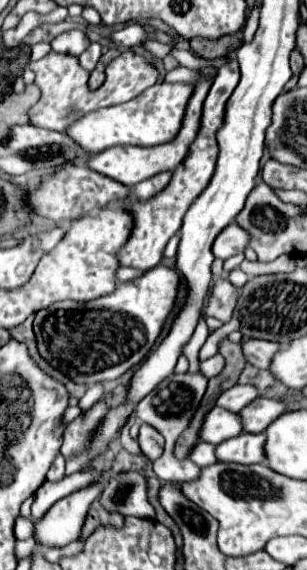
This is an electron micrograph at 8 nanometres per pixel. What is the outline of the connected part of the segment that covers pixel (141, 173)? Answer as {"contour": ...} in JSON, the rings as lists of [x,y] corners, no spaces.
{"contour":[[[177,65],[175,69],[171,69],[167,75],[165,75],[165,81],[173,81],[173,83],[191,83],[193,85],[193,93],[187,101],[187,111],[185,111],[185,117],[183,117],[183,123],[181,123],[181,129],[179,133],[175,135],[175,139],[159,145],[159,147],[109,147],[107,151],[103,153],[97,153],[89,159],[89,167],[101,175],[107,175],[123,185],[137,185],[145,179],[151,179],[153,175],[159,175],[163,171],[175,171],[179,167],[179,163],[185,161],[187,153],[189,153],[189,145],[193,143],[197,131],[199,131],[199,125],[201,125],[201,107],[203,107],[203,101],[207,97],[207,91],[211,87],[211,79],[207,79],[205,75],[199,75],[199,71],[193,71],[193,69],[187,69],[183,65]]]}

